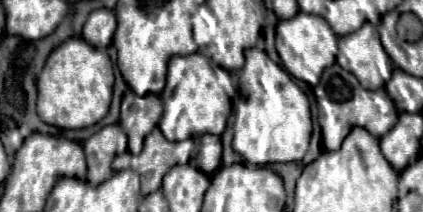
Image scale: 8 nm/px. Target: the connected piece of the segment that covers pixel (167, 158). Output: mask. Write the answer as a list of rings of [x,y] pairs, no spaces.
[[[156,126],[156,128],[146,136],[146,140],[144,140],[144,150],[142,150],[138,155],[132,154],[132,158],[130,158],[130,168],[124,169],[134,170],[142,176],[142,194],[146,196],[146,194],[156,192],[156,190],[162,186],[162,178],[164,178],[164,174],[166,174],[172,166],[176,166],[176,164],[186,164],[186,162],[190,160],[192,148],[194,148],[194,142],[192,142],[192,140],[184,140],[184,142],[170,142],[170,140],[166,140],[166,138],[162,136],[162,132],[160,132],[160,130],[158,130],[158,126]]]

